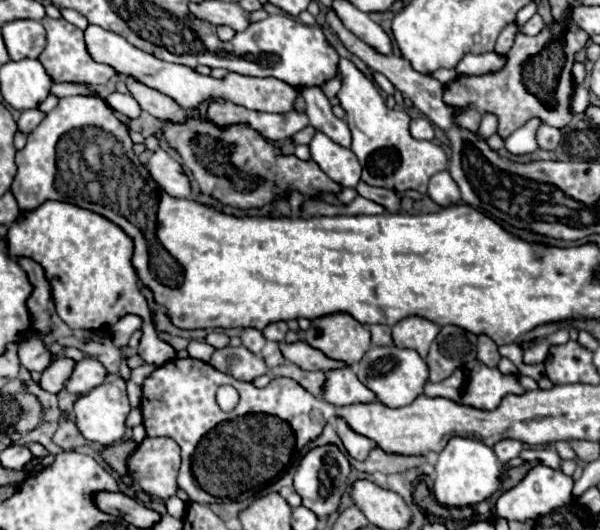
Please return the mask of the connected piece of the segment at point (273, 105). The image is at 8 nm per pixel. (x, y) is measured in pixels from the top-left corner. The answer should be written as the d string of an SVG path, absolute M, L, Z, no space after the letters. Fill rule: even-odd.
M88 25L88 29L84 31L84 39L86 39L88 53L92 55L94 61L108 63L118 73L126 73L126 75L140 79L144 85L168 95L170 99L180 103L180 107L184 107L184 109L198 107L200 103L210 103L212 99L222 99L222 101L232 101L232 103L242 105L242 107L252 109L252 111L288 113L294 109L294 103L298 99L298 89L288 87L288 83L280 83L280 79L258 79L258 77L236 75L236 73L228 73L224 79L200 75L192 67L184 67L184 65L156 59L154 55L148 55L148 53L140 51L138 47L130 45L124 37L120 37L112 31L106 31L98 25Z

